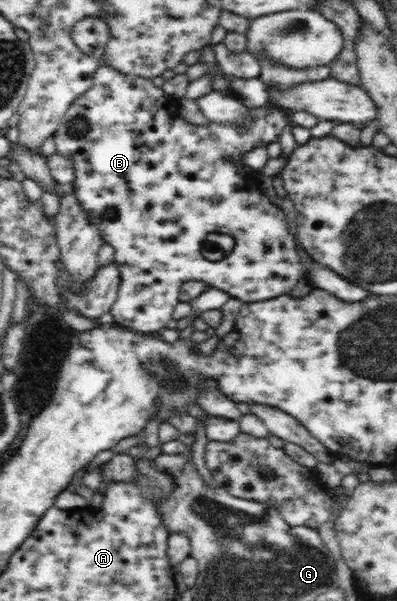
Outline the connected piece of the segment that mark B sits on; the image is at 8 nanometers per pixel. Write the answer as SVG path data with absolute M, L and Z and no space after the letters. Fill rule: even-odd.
M100 63L98 69L93 74L92 86L70 106L62 120L58 122L58 128L56 128L56 132L53 134L57 153L72 161L76 175L75 181L71 186L73 194L79 200L82 208L97 222L103 243L112 245L112 248L115 250L115 263L119 265L121 273L116 302L112 304L110 313L115 318L115 323L127 326L127 328L139 331L140 333L158 333L159 330L166 327L168 321L173 318L174 308L179 302L179 290L185 282L204 281L208 286L228 293L231 298L239 298L244 303L262 302L262 300L272 300L272 298L282 296L282 294L289 294L292 288L296 286L299 278L304 276L305 272L299 255L299 243L288 231L285 212L270 203L266 195L262 196L262 192L248 190L248 184L246 184L244 176L240 175L234 166L245 166L241 161L241 156L244 153L263 146L262 144L266 145L277 141L282 131L290 125L290 114L282 111L282 109L278 109L278 107L272 107L268 103L260 109L248 109L251 118L250 124L246 124L246 126L241 126L241 124L226 124L224 126L223 124L210 121L210 125L202 127L189 123L182 116L178 116L176 108L178 106L176 106L175 100L170 100L170 97L166 98L165 92L160 87L156 87L151 79L122 74L120 71L113 69L112 66ZM228 157L233 158L235 164L229 163L227 161ZM208 232L220 232L220 234L232 236L236 242L234 251L226 256L226 258L218 260L218 262L202 258L200 244L204 242L204 236Z

